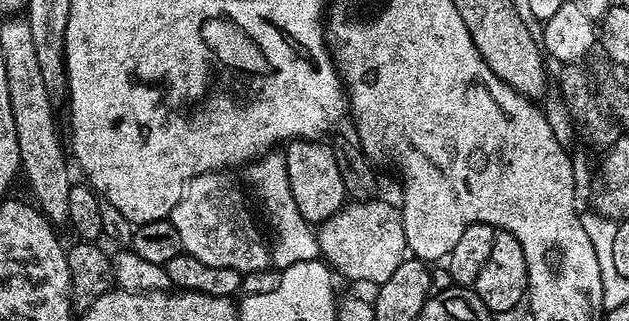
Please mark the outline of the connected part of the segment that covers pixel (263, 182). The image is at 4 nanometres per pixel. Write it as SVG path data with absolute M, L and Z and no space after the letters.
M267 151L265 153L262 153L262 154L260 154L259 157L255 158L255 160L253 160L251 162L251 164L249 164L247 166L247 169L248 169L248 185L249 185L249 186L247 185L247 188L250 190L250 193L251 193L250 188L252 188L252 193L254 196L256 196L256 201L258 204L260 204L260 209L262 212L264 212L265 219L268 220L268 229L269 230L267 229L267 232L270 234L270 240L267 242L267 247L268 247L268 252L270 254L271 264L273 266L276 265L275 268L277 270L281 270L281 269L285 269L286 267L290 267L290 263L302 263L303 261L317 260L317 258L319 258L321 256L320 244L318 243L318 239L316 238L316 232L313 229L313 226L302 215L302 211L298 211L298 203L294 203L294 197L292 196L292 194L290 192L289 176L286 175L286 159L284 158L283 152Z

